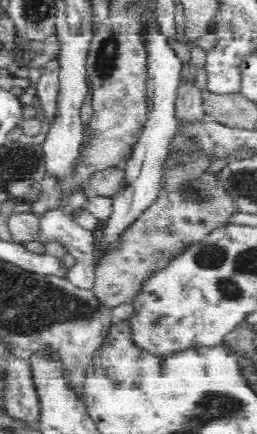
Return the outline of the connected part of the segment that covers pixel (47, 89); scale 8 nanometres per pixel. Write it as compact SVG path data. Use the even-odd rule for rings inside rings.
M51 60L39 68L40 77L36 84L37 95L40 101L41 118L52 123L52 117L56 111L56 101L58 99L59 85L59 69L56 61Z

